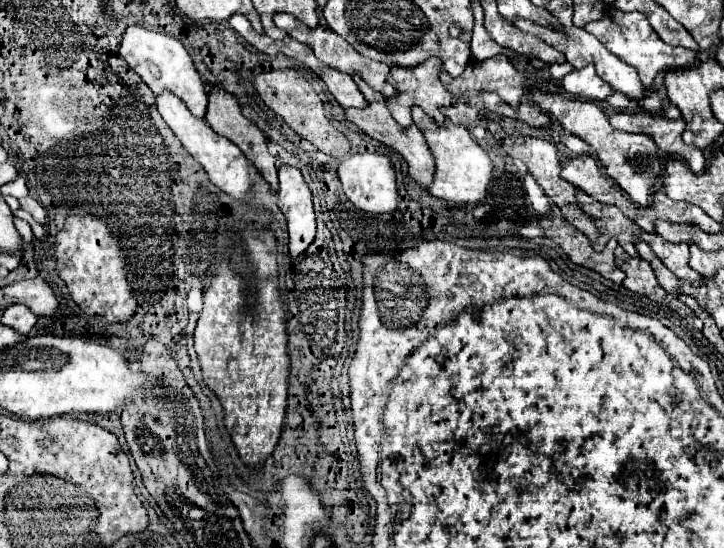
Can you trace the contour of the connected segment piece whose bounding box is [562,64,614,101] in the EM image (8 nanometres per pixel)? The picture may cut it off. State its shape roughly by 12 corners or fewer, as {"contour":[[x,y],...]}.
{"contour":[[591,64],[566,75],[562,87],[572,95],[605,101],[614,89]]}

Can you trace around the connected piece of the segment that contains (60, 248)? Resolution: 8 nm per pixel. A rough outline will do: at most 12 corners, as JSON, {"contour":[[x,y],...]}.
{"contour":[[72,207],[54,247],[86,315],[126,323],[138,303],[100,217]]}

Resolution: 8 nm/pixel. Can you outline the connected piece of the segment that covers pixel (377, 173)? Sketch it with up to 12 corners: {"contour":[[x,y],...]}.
{"contour":[[380,153],[340,161],[346,197],[370,215],[394,213],[396,171]]}

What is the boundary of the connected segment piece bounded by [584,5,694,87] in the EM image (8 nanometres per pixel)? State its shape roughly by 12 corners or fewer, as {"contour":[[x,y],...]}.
{"contour":[[612,5],[584,27],[642,85],[666,69],[694,63],[694,53],[664,43],[642,13]]}

